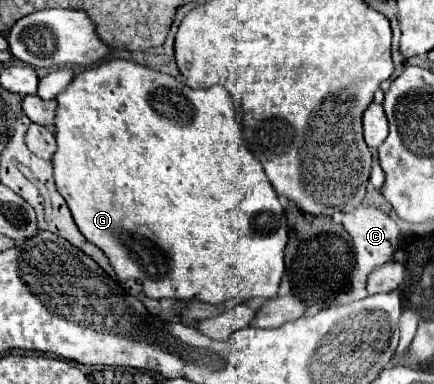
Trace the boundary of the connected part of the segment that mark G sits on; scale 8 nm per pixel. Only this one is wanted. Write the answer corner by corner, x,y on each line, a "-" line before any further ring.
110,59
102,61
94,67
84,69
74,77
74,81
66,87
64,93
58,95
60,103
56,109
56,143
58,149
52,157
54,165
54,181
58,193
66,199
74,223
82,231
82,235
100,247
104,255
110,259
118,277
132,277
142,281
146,297
152,299
178,299
178,301
206,301
206,303
222,303
226,299
252,299
252,297
274,297
284,275
284,247
288,243
288,227
284,219
284,209
278,201
274,187
270,185
262,163
248,151
244,143
242,117
232,101
232,95
222,87
214,85
210,89
190,89
182,81
172,75
160,73
146,65
138,65
126,59

